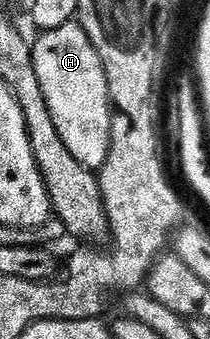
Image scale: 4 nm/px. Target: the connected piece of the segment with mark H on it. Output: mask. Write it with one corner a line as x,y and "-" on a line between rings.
70,23
42,32
40,36
32,42
35,75
39,75
39,87
43,87
43,99
47,99
51,119
55,119
59,139
67,143
67,151
79,163
100,170
109,154
111,131
111,104
103,63
80,24

